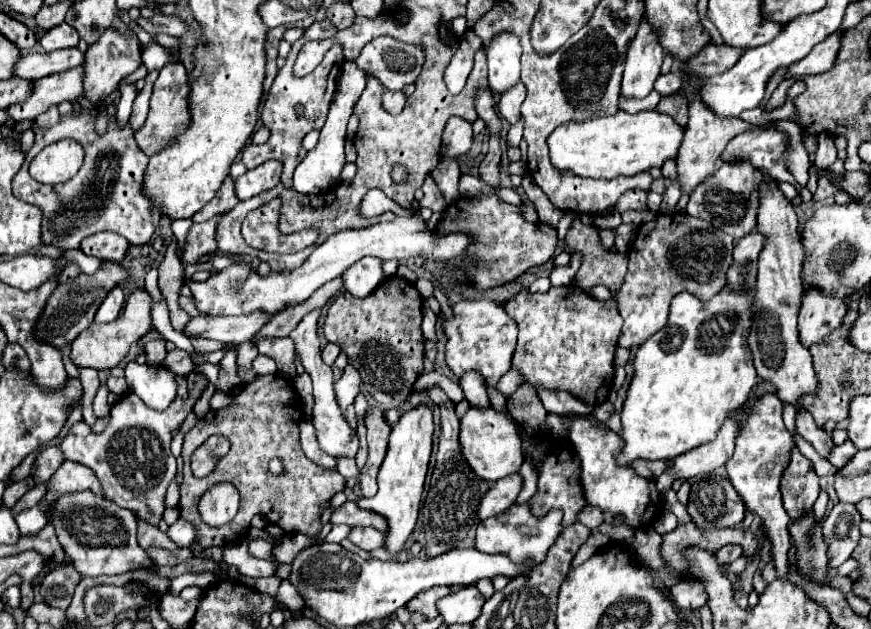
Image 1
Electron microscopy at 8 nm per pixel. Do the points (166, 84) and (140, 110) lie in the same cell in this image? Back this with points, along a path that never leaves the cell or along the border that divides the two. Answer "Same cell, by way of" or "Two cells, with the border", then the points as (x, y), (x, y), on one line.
Two cells, with the border (135, 131), (138, 131), (143, 126), (143, 123), (146, 121), (149, 112), (149, 101), (153, 92), (153, 85), (155, 79), (158, 79), (159, 71)

